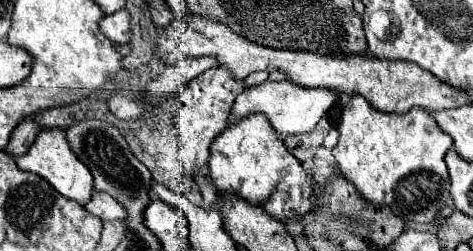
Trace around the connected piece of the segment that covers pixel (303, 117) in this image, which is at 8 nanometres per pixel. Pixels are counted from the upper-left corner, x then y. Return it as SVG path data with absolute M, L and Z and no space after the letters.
M266 80L264 84L246 88L242 94L238 94L238 98L234 100L228 124L238 122L250 114L264 114L280 138L294 136L294 134L308 134L310 130L314 130L314 126L320 122L320 118L330 110L330 106L338 98L340 98L340 92L334 92L334 90L304 88L288 80L282 80L282 82Z

